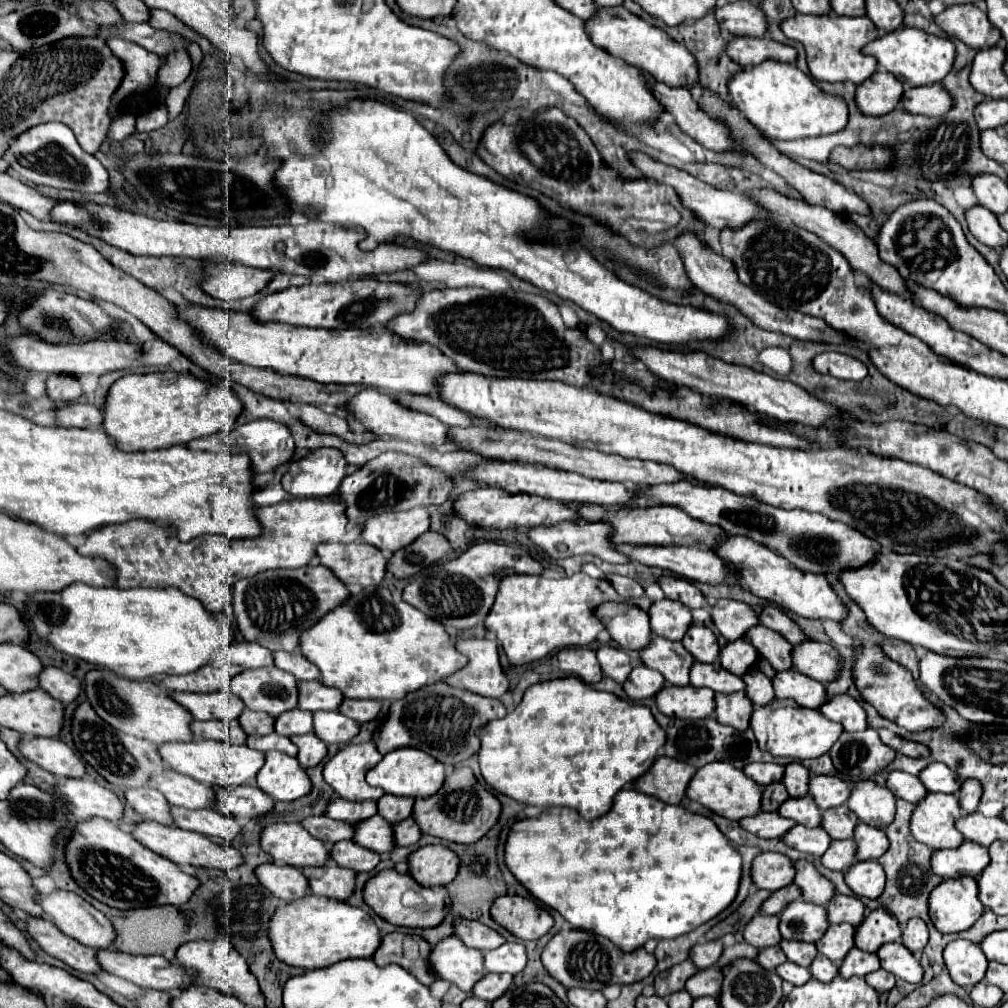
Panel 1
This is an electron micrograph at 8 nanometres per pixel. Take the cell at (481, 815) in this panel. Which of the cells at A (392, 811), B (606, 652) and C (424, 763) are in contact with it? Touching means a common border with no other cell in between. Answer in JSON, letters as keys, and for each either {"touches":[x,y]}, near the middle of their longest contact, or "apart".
{"A":{"touches":[412,807]},"B":"apart","C":{"touches":[435,792]}}

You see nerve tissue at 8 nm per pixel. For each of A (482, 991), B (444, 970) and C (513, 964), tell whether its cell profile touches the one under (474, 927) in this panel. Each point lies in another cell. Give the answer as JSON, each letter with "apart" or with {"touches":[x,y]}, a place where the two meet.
{"A":"apart","B":{"touches":[467,945]},"C":{"touches":[495,947]}}

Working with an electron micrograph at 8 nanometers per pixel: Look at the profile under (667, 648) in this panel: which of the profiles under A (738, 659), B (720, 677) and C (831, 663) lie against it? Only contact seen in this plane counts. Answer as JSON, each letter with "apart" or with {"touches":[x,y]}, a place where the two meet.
{"A":"apart","B":{"touches":[688,672]},"C":"apart"}

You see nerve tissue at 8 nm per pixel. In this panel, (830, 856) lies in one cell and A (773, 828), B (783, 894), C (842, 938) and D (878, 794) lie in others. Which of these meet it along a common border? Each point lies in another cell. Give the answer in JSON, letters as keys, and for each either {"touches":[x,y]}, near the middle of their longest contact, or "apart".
{"A":"apart","B":"apart","C":"apart","D":"apart"}

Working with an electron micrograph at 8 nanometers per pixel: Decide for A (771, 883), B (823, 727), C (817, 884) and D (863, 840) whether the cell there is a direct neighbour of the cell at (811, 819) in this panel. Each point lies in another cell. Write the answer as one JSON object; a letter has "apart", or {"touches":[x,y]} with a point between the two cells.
{"A":"apart","B":"apart","C":"apart","D":"apart"}

